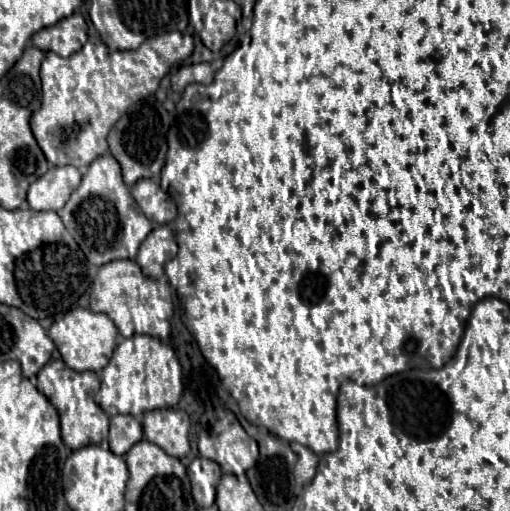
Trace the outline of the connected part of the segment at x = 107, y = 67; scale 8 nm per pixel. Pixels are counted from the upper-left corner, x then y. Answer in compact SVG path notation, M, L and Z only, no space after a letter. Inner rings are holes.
M175 30L147 38L137 50L111 52L100 39L91 37L79 52L71 54L69 58L47 52L45 60L41 62L43 100L41 108L31 116L31 130L49 164L71 164L79 168L91 164L97 156L105 154L107 134L111 126L137 100L155 94L161 78L171 68L191 56L193 51L192 36ZM121 80L129 80L129 88L117 88L115 84L107 84Z

